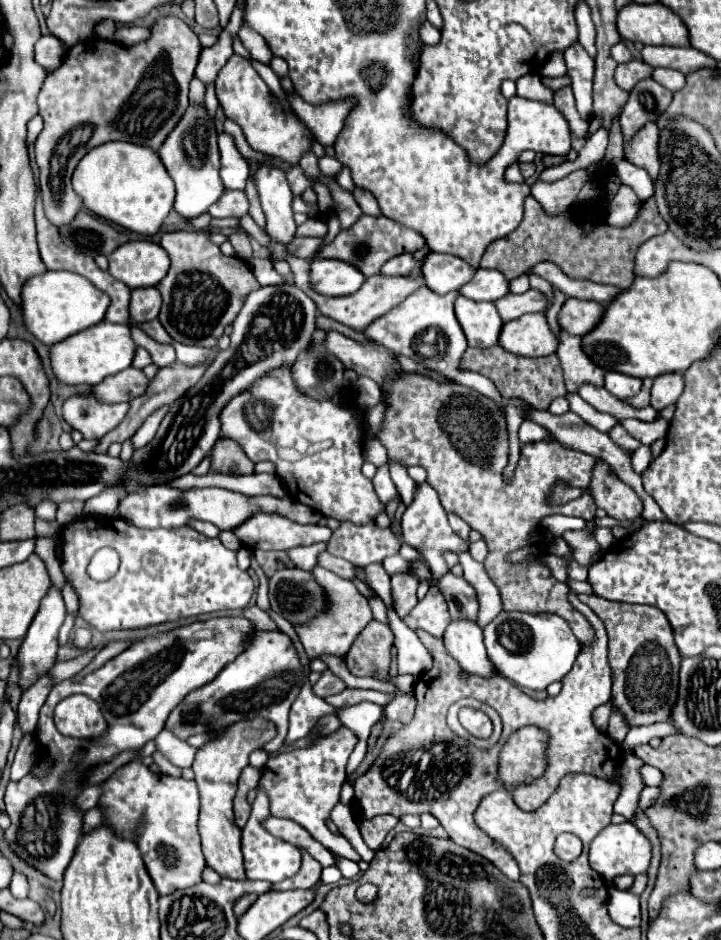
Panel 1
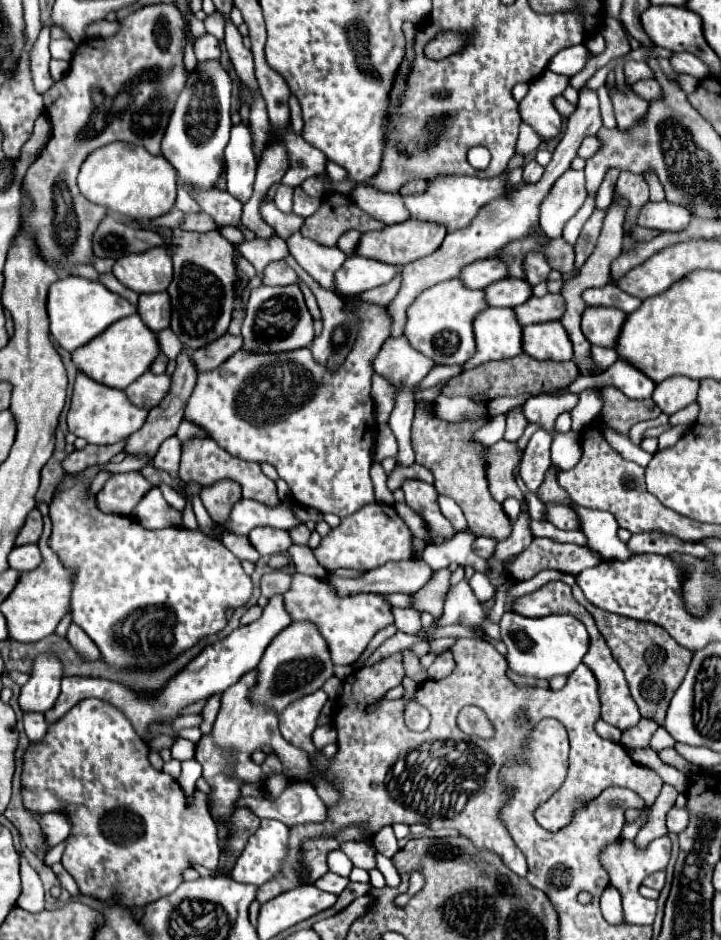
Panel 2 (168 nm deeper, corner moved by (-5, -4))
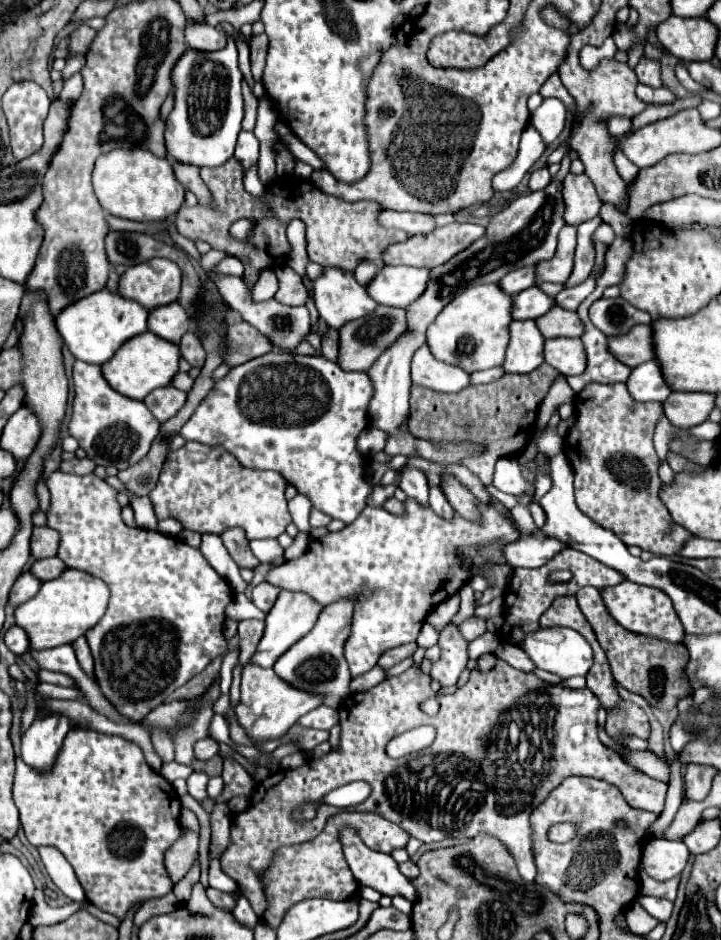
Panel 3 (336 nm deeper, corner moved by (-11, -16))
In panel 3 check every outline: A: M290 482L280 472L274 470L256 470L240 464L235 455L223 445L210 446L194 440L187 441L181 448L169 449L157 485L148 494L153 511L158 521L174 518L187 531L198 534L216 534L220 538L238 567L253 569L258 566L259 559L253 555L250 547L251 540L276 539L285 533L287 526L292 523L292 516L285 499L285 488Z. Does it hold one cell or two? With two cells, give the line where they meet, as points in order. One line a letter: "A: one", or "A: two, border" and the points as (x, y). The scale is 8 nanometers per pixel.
A: two, border (221, 535), (228, 528), (238, 526), (250, 540)

